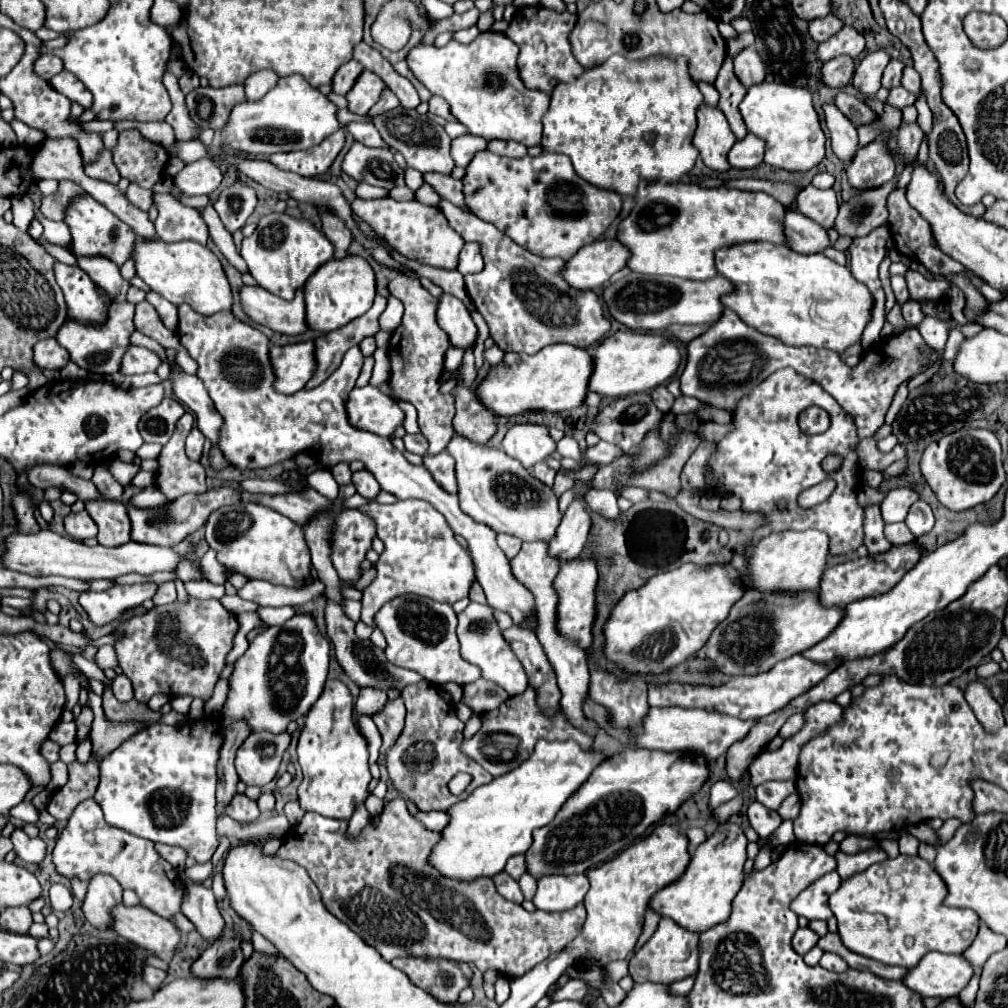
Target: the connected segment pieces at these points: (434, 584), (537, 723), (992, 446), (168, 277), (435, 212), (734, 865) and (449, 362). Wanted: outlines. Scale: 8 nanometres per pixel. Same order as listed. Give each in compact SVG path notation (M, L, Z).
M399 500L391 506L383 506L379 502L371 502L367 506L361 506L367 516L371 516L377 524L377 538L383 540L385 552L379 558L377 578L363 590L363 610L361 610L361 622L375 628L375 614L393 598L405 596L405 594L419 594L427 596L435 602L447 602L453 604L467 596L471 582L475 580L473 574L473 562L455 540L453 530L449 530L449 524L429 502L421 500Z
M527 688L525 692L505 700L497 710L483 712L481 714L481 730L471 740L463 740L461 750L469 758L479 762L491 776L501 776L501 774L507 774L513 768L517 768L523 760L527 760L533 754L537 740L541 740L541 738L545 738L547 742L575 740L575 742L579 742L579 746L583 750L591 750L591 744L593 744L593 738L587 736L585 732L573 728L565 720L561 710L553 718L547 718L545 714L541 714L539 706L535 702L535 692L531 688Z
M961 428L941 438L939 442L933 442L923 452L921 472L925 474L939 502L955 512L963 512L989 502L1007 480L1001 456L1001 442L989 428Z
M137 238L133 254L137 274L143 278L143 282L151 290L173 302L175 306L189 304L193 310L205 316L233 308L233 292L229 280L221 268L219 258L207 246L201 246L199 242L191 240L167 244L159 238L155 240Z
M355 198L351 204L353 212L363 218L383 240L387 240L399 254L417 260L419 264L429 264L437 268L455 270L459 262L459 252L465 244L465 240L449 226L447 218L441 214L439 208L425 206L417 200L411 202L399 202L393 198L381 198L381 200L361 200Z
M721 824L713 836L709 836L703 844L697 846L691 858L691 866L685 870L685 874L677 882L659 890L649 900L649 908L663 918L671 918L681 928L695 934L701 934L725 922L731 914L731 902L743 882L743 864L747 860L745 846L747 838L737 824Z
M451 346L449 350L447 350L447 356L445 356L445 368L447 370L457 370L457 366L461 364L461 360L463 360L463 350L457 350L455 346Z

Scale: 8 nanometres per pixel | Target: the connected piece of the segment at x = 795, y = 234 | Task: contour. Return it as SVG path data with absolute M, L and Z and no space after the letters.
M787 210L783 224L787 234L787 246L793 248L795 252L815 254L815 252L823 252L829 246L827 230L799 212Z

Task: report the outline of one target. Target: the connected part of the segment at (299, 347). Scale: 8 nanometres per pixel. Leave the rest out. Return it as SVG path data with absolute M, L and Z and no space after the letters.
M311 340L287 346L271 346L269 358L273 362L275 372L273 388L281 394L299 392L307 384L315 368Z

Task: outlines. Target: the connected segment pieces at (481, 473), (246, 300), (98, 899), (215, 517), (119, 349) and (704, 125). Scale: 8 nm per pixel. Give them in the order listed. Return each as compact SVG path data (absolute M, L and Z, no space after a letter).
M453 436L447 452L457 462L455 472L459 482L459 502L465 514L477 522L491 526L495 532L517 536L523 542L549 542L555 536L561 514L557 510L553 488L539 482L527 468L523 468L521 462L509 458L499 448L473 444L461 436Z
M245 286L241 290L241 306L251 320L271 328L273 332L285 336L297 336L309 330L305 322L303 290L297 290L293 300L283 300L277 298L275 294L269 294L269 290L261 286L255 288Z
M97 874L89 882L87 896L83 900L83 914L97 930L111 930L113 906L121 904L121 886L107 874Z
M231 504L215 510L207 520L207 542L217 550L217 560L247 580L267 580L275 586L301 588L301 578L311 574L311 554L303 526L277 510L261 504Z
M111 304L109 322L105 326L85 326L81 322L65 322L57 332L57 342L71 354L71 360L91 374L115 374L121 368L121 358L129 348L129 336L133 332L133 304Z
M707 104L701 106L697 118L699 128L693 136L693 146L699 150L699 156L707 168L715 172L727 172L731 168L727 154L737 142L727 124L727 118L719 108L711 108Z

